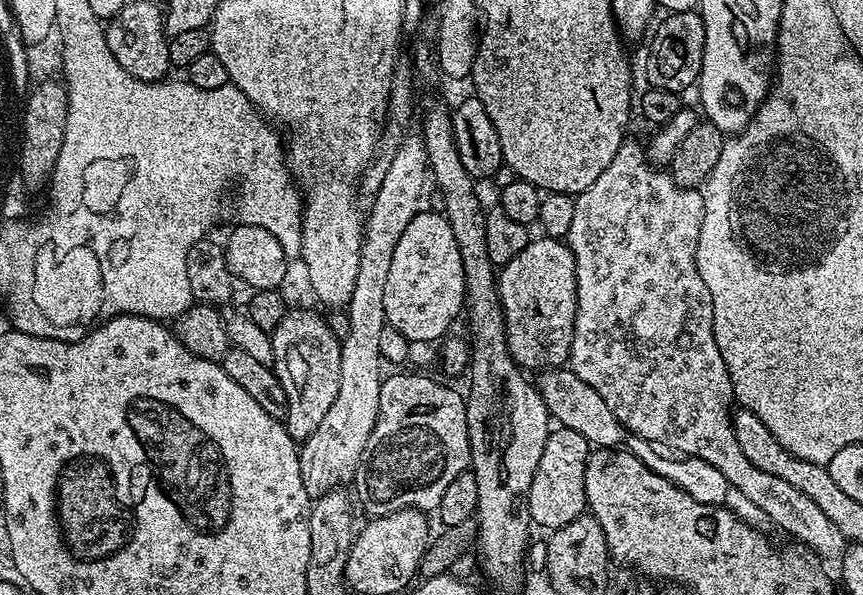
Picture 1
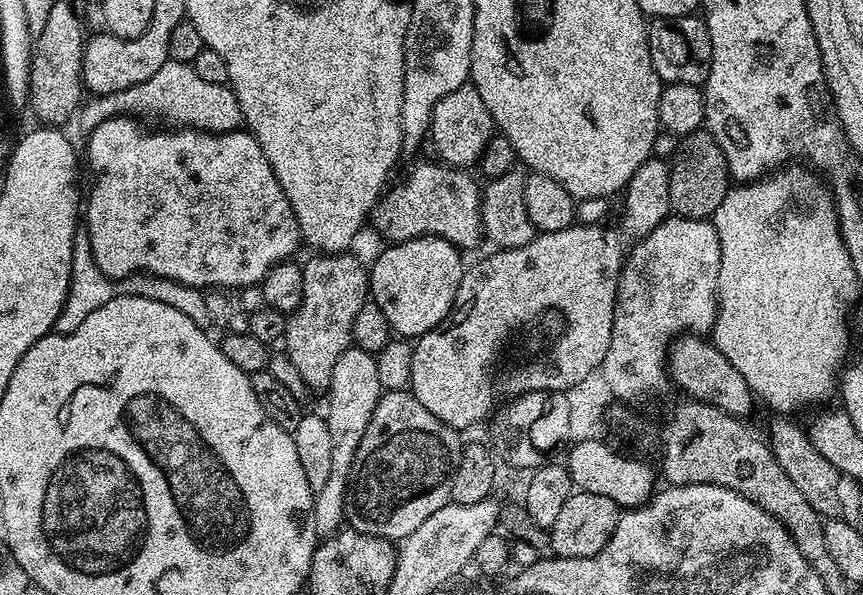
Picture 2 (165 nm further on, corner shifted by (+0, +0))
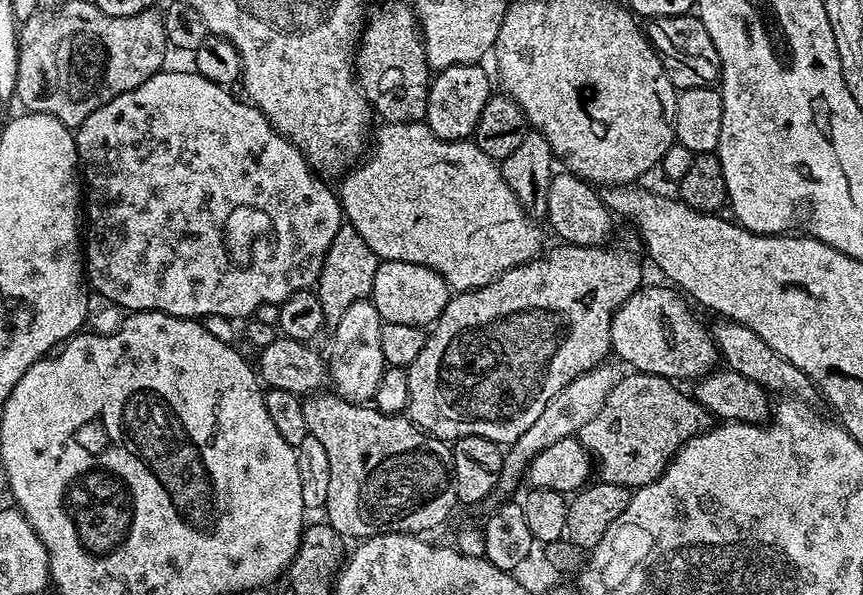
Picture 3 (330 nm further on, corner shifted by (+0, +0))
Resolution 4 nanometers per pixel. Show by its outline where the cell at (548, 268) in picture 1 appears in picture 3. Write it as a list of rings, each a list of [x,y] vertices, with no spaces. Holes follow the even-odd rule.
[[[561,243],[559,247],[552,249],[549,247],[535,260],[527,260],[525,264],[519,264],[510,270],[506,270],[498,279],[490,281],[486,286],[475,288],[469,292],[455,293],[449,299],[448,305],[442,310],[442,314],[436,319],[435,324],[431,325],[425,338],[424,348],[419,351],[412,364],[406,368],[408,381],[410,382],[410,398],[408,399],[406,415],[423,432],[437,436],[438,439],[445,442],[455,442],[467,436],[481,436],[487,440],[493,440],[498,445],[511,446],[537,421],[538,416],[542,414],[542,410],[546,409],[547,404],[564,387],[569,386],[570,382],[574,382],[580,375],[586,374],[592,368],[603,365],[608,360],[607,356],[610,356],[612,352],[610,326],[616,308],[622,302],[626,302],[626,298],[630,298],[630,294],[634,294],[645,283],[644,272],[640,269],[635,254],[627,252],[624,248],[608,248],[609,246],[579,248],[566,243]]]

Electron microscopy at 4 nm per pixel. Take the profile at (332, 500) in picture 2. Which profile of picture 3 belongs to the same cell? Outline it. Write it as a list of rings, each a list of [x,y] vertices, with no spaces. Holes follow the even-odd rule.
[[[371,299],[354,302],[342,314],[342,318],[332,331],[332,353],[327,353],[326,363],[331,387],[337,396],[349,400],[352,404],[364,404],[371,401],[378,390],[386,363],[381,347],[382,321]]]

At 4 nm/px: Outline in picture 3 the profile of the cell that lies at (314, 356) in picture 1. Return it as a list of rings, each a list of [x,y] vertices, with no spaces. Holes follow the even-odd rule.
[[[347,222],[341,223],[338,234],[334,234],[334,242],[324,259],[324,265],[320,271],[320,277],[316,280],[314,291],[318,299],[322,302],[324,319],[329,325],[336,325],[346,314],[354,302],[369,299],[374,286],[374,274],[378,274],[378,266],[381,259],[366,246],[366,241],[362,239],[362,234],[354,230],[354,226]]]

